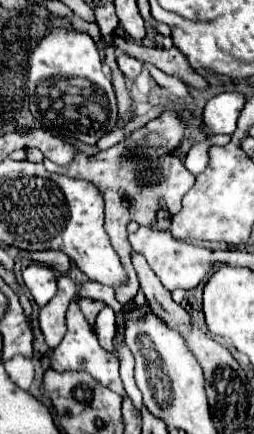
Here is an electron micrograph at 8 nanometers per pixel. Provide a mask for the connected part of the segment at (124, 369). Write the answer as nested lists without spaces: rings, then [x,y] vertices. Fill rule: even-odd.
[[[115,338],[113,339],[113,345],[118,352],[120,377],[121,380],[123,380],[125,392],[129,394],[129,398],[133,400],[133,404],[137,406],[137,410],[139,410],[141,414],[143,402],[141,402],[141,392],[139,392],[139,388],[135,386],[135,380],[133,380],[133,355],[125,344],[118,344]]]

